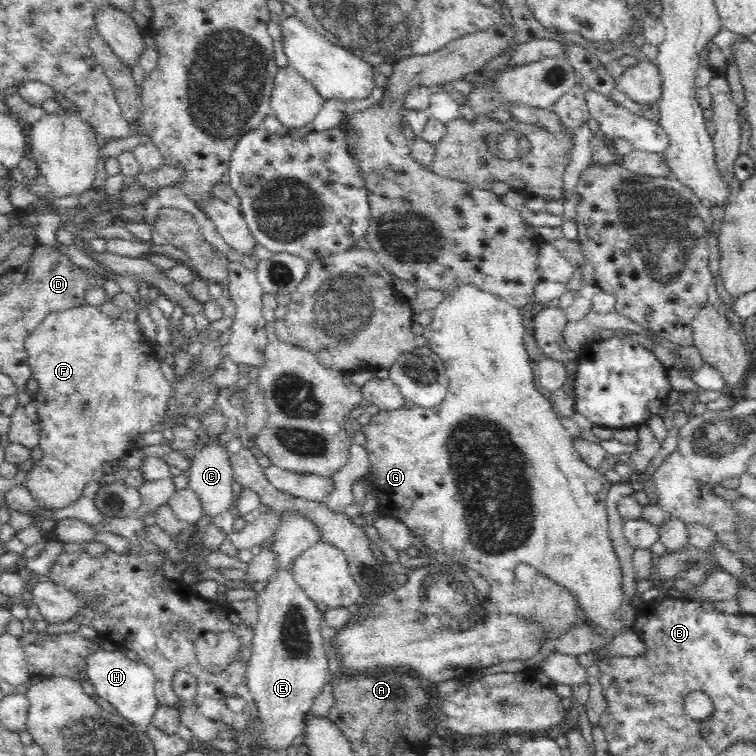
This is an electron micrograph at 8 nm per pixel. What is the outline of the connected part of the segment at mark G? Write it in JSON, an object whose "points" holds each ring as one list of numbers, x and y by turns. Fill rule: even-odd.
{"points":[[473,282,463,283,462,286,456,286,454,290,450,290,445,293,445,297,442,299,442,302,438,303,438,306,434,308,434,318,428,326,421,328,419,332,422,334,423,338,427,341,427,346,444,362,446,371,449,376,449,390,446,394,446,397,443,399,442,403,439,403,438,406,430,408,422,408,420,406,414,405,413,408,399,408,396,410,382,410,380,409,374,416,371,417,370,422,366,426,357,426,363,427,364,434,366,434,366,444,365,449,367,451,368,459,370,460,370,472,367,475,361,476,360,479,364,481,366,492,370,492,374,498,376,498,377,506,376,511,378,511,384,517,394,517,398,521,404,523,410,532,416,536,416,545,420,552,421,556,427,556,432,554,432,552,442,552,446,556,450,556,452,560,459,562,463,566,468,566,472,570,476,570,484,580,487,580,489,584,494,585,512,585,515,580,515,570,517,569,518,564,528,563,530,566,533,566,536,570,541,571,542,574,545,574,548,578,553,579,554,582,565,586,570,589,570,592,575,595,577,600,577,607,581,612,583,618,595,624,596,626,601,626,605,628,611,634,622,634,624,632,630,632,631,627,634,624,635,619,635,610,638,607,633,608,631,606,631,598,627,597,622,588,622,573,620,568,620,561,616,556,614,547,612,547,612,541,610,539,609,530,608,530,608,512,606,511,606,496,608,496,608,490,610,490,611,482,606,479,605,475,600,474,598,470,591,468,586,465,586,462,583,462,583,459,580,457,580,454,577,452,574,446,574,439,565,432,564,426,560,423,560,417,556,414,556,411,552,408,551,402,546,399,543,394,540,394,539,390,535,388,535,376,530,367,530,360,528,352,524,346,524,324,520,312,515,306,512,306,509,302,506,302,505,299,502,299,496,294,492,294,488,290,482,290,481,287,476,286]]}

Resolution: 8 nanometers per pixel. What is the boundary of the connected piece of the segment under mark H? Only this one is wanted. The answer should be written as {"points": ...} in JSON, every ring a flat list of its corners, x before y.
{"points":[[108,645,90,654,86,664,87,675,95,688,96,695,108,700,120,715,129,718,129,721,136,726,145,728,150,725,150,720,159,704,154,696,154,673,146,663,140,660,134,661,126,657,121,649]]}

